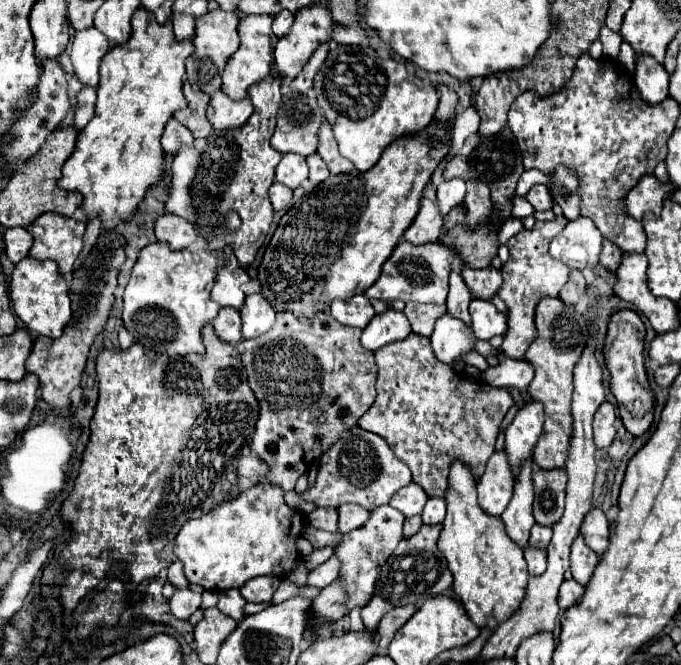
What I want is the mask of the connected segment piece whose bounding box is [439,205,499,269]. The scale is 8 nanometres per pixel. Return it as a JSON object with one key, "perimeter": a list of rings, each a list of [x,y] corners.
{"perimeter":[[[459,205],[459,209],[453,209],[443,217],[445,237],[439,241],[459,255],[471,269],[485,269],[497,255],[497,231],[487,225],[481,225],[475,231],[465,229],[465,213],[465,207]]]}

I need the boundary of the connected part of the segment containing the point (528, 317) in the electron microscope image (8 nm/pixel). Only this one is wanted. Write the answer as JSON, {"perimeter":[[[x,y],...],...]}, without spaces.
{"perimeter":[[[563,215],[555,217],[553,221],[537,221],[531,231],[523,229],[517,235],[513,235],[507,241],[509,247],[509,261],[501,267],[503,273],[503,285],[499,289],[499,297],[509,307],[509,329],[503,339],[503,353],[511,359],[523,359],[527,347],[535,339],[535,305],[539,303],[539,297],[557,297],[561,287],[567,283],[569,267],[561,261],[555,261],[547,249],[551,239],[563,231],[567,225],[567,219]]]}

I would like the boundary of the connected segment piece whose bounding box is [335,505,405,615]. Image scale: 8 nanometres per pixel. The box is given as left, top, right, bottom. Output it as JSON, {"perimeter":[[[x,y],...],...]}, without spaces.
{"perimeter":[[[383,505],[383,507],[369,513],[369,519],[363,527],[345,533],[343,539],[335,545],[335,557],[341,561],[339,579],[343,579],[345,593],[347,593],[345,615],[349,615],[351,609],[355,609],[355,607],[365,607],[367,601],[371,601],[373,591],[375,591],[375,583],[381,573],[381,565],[389,559],[389,555],[395,551],[395,547],[403,539],[403,533],[401,533],[403,521],[405,521],[405,517],[397,509]]]}

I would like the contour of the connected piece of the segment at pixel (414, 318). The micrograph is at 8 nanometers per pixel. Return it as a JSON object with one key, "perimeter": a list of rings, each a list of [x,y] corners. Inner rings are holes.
{"perimeter":[[[409,301],[405,305],[405,311],[403,311],[413,327],[413,333],[417,335],[425,335],[429,337],[433,333],[433,325],[435,321],[447,313],[447,307],[445,305],[423,305],[423,303],[413,303]]]}

